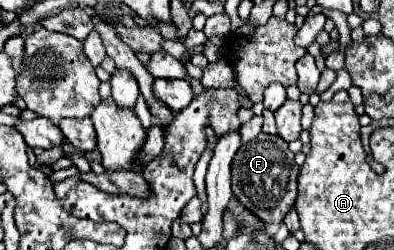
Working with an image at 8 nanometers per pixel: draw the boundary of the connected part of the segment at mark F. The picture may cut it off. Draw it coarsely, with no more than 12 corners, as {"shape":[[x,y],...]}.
{"shape":[[260,133],[232,161],[234,197],[266,223],[294,207],[300,167]]}

